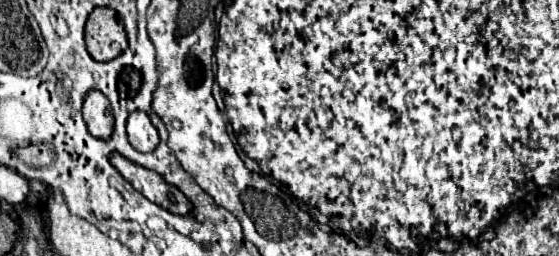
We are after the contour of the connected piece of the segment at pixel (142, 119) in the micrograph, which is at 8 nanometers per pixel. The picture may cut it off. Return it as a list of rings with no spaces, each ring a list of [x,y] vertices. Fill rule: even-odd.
[[[135,110],[127,118],[127,138],[131,146],[139,152],[151,152],[159,144],[157,128],[151,124],[149,116],[141,110]]]

